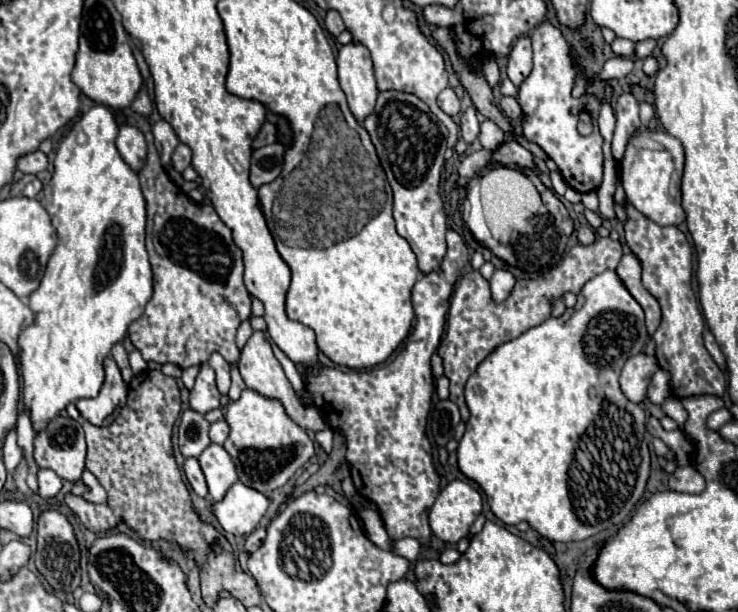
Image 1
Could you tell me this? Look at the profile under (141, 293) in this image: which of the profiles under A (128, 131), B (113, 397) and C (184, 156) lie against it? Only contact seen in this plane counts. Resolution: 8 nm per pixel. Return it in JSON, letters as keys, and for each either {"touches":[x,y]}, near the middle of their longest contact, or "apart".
{"A":{"touches":[121,154]},"B":{"touches":[101,385]},"C":"apart"}

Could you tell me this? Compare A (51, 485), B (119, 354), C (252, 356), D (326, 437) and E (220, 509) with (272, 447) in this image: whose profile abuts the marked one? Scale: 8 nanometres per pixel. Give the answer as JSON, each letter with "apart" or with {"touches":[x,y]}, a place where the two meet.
{"A":"apart","B":"apart","C":{"touches":[279,402]},"D":{"touches":[314,441]},"E":{"touches":[254,488]}}

